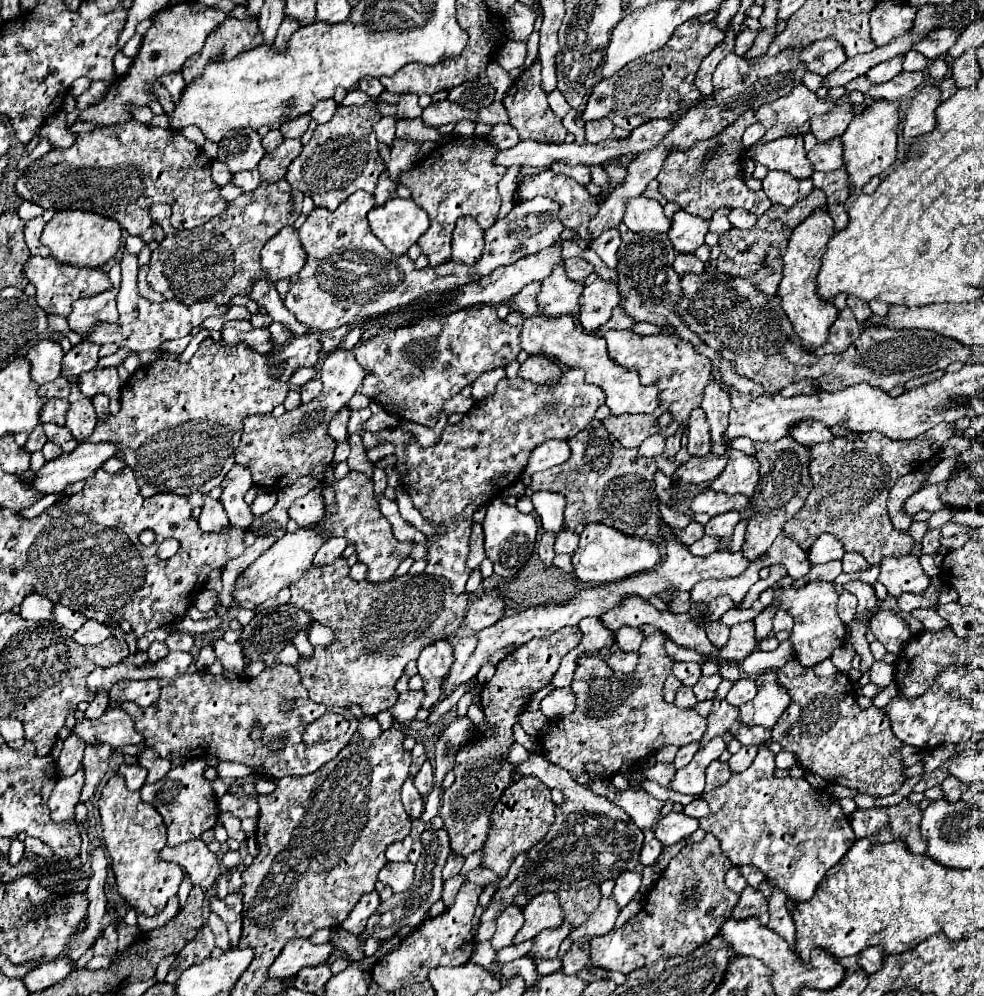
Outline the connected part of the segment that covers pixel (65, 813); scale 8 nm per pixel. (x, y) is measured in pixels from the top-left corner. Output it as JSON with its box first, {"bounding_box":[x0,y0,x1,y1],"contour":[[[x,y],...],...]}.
{"bounding_box":[49,769,83,825],"contour":[[[79,769],[71,777],[59,777],[59,781],[55,783],[49,797],[49,811],[51,819],[59,821],[59,825],[73,821],[75,805],[79,803],[79,795],[83,789],[83,779],[83,769]]]}

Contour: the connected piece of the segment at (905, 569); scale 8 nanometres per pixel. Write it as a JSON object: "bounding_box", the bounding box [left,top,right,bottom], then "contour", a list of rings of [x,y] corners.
{"bounding_box":[879,555,929,597],"contour":[[[903,555],[903,557],[883,557],[879,563],[879,583],[883,583],[889,591],[889,595],[899,597],[901,593],[913,591],[923,593],[929,587],[929,577],[925,575],[919,557],[915,555]]]}

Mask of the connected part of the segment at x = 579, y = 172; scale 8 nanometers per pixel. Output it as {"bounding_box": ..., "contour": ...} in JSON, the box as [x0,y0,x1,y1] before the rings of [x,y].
{"bounding_box":[551,165,591,185],"contour":[[[559,165],[559,167],[551,167],[555,173],[565,173],[569,177],[573,177],[579,185],[587,185],[591,181],[589,175],[589,167],[587,165],[577,165],[577,167],[567,167],[567,165]]]}

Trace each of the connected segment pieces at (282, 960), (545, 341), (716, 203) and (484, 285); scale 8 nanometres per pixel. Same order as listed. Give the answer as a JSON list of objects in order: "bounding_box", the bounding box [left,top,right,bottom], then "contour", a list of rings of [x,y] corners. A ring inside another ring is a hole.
[{"bounding_box":[269,939,335,979],"contour":[[[291,939],[281,951],[279,959],[271,965],[269,977],[283,979],[297,975],[303,967],[315,967],[325,963],[333,951],[335,945],[331,941],[323,945],[313,945],[309,939]]]},{"bounding_box":[505,311,659,415],"contour":[[[511,311],[505,319],[509,325],[519,325],[521,327],[521,349],[527,351],[529,355],[549,355],[555,357],[563,367],[569,369],[583,369],[585,371],[585,381],[601,387],[607,395],[607,407],[611,409],[613,415],[623,415],[623,413],[653,413],[659,405],[659,393],[655,385],[641,385],[637,369],[625,369],[611,361],[607,355],[607,345],[603,337],[597,333],[585,333],[579,325],[575,325],[571,315],[561,315],[561,317],[547,317],[547,315],[533,315],[533,317],[523,317],[519,311]]]},{"bounding_box":[657,109,771,219],"contour":[[[749,109],[733,125],[729,125],[721,135],[707,141],[699,141],[689,151],[671,151],[657,177],[661,183],[663,197],[667,201],[679,203],[681,209],[685,209],[687,213],[693,213],[703,219],[711,219],[711,215],[721,207],[733,207],[733,209],[743,207],[755,215],[763,215],[771,207],[771,201],[763,191],[749,191],[747,185],[739,179],[741,165],[747,151],[741,137],[743,137],[743,131],[755,121],[757,121],[755,111]],[[707,153],[711,153],[711,159],[707,161],[707,167],[703,167]]]},{"bounding_box":[443,243,561,309],"contour":[[[559,243],[547,247],[547,249],[543,249],[543,251],[535,253],[535,255],[531,255],[531,257],[523,257],[523,259],[519,259],[519,261],[513,263],[513,265],[499,267],[499,269],[495,269],[491,275],[483,277],[481,281],[473,281],[473,283],[469,283],[469,285],[465,285],[465,287],[459,287],[457,291],[445,295],[443,299],[445,299],[447,303],[455,303],[459,309],[473,307],[473,305],[481,305],[481,303],[483,303],[483,305],[485,305],[485,303],[499,305],[499,303],[503,303],[503,301],[511,299],[515,293],[519,293],[527,283],[543,281],[543,279],[551,273],[551,269],[553,269],[555,263],[561,263],[561,245],[559,245]]]}]

